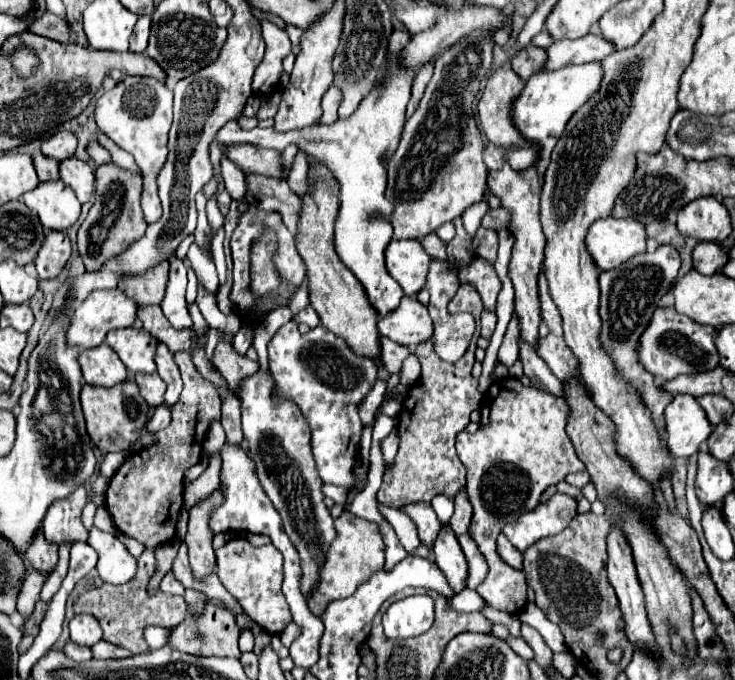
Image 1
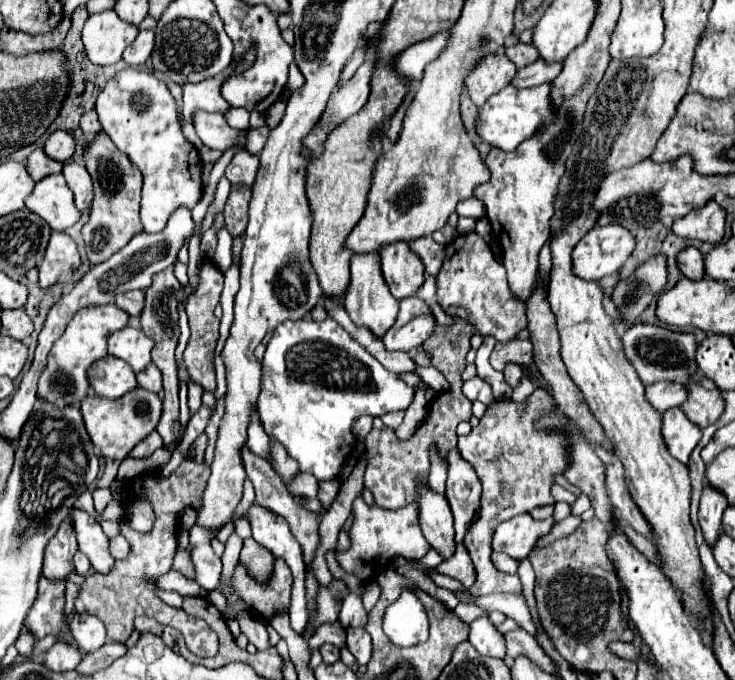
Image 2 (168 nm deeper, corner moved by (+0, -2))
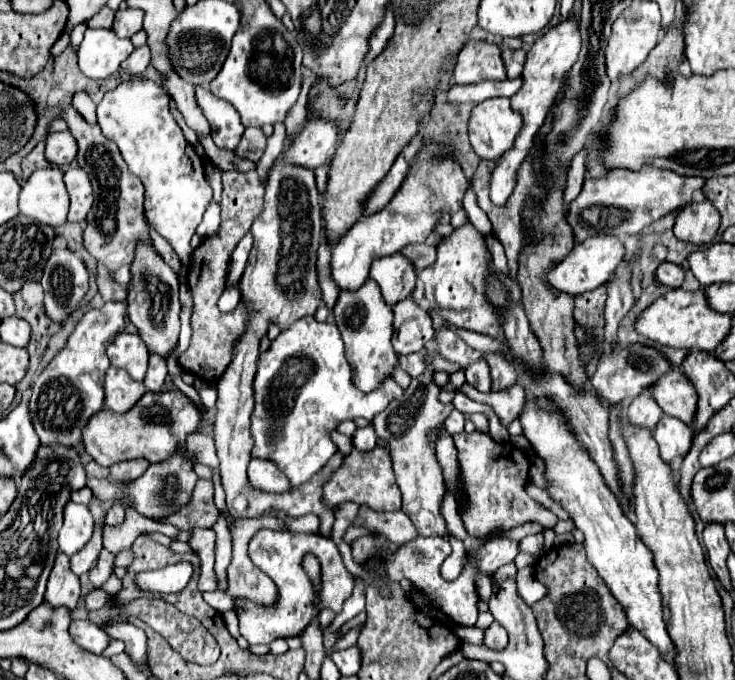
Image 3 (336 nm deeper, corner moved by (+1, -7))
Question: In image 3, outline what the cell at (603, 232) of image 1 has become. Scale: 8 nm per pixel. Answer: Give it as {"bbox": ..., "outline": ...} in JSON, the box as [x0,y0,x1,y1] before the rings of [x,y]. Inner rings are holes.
{"bbox":[550,236,626,296],"outline":[[[590,236],[588,240],[578,242],[572,248],[572,252],[562,260],[562,264],[558,264],[550,272],[550,284],[572,296],[594,290],[612,278],[612,274],[616,272],[616,268],[620,266],[620,262],[624,258],[624,254],[626,254],[624,244],[616,236]]]}

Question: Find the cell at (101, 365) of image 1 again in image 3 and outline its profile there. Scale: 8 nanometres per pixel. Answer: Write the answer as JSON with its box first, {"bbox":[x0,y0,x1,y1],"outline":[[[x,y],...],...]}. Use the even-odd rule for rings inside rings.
{"bbox":[104,366,146,412],"outline":[[[110,366],[106,372],[104,390],[106,390],[106,400],[104,400],[106,408],[114,412],[126,412],[144,396],[146,386],[142,382],[130,380],[130,376],[120,368]]]}

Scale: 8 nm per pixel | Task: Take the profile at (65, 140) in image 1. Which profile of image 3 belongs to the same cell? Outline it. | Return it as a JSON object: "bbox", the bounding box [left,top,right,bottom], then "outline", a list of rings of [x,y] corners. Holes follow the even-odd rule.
{"bbox":[46,132,78,166],"outline":[[[54,132],[46,138],[46,158],[54,166],[70,166],[70,162],[76,158],[78,146],[70,132]]]}

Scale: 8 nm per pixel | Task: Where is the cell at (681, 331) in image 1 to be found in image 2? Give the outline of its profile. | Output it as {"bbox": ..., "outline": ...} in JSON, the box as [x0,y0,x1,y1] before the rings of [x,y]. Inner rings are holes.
{"bbox":[621,323,697,385],"outline":[[[637,323],[625,331],[625,335],[621,337],[621,343],[623,343],[623,353],[627,361],[631,361],[643,385],[651,385],[657,381],[683,383],[697,373],[697,363],[695,363],[697,343],[691,333],[675,333],[663,327]]]}

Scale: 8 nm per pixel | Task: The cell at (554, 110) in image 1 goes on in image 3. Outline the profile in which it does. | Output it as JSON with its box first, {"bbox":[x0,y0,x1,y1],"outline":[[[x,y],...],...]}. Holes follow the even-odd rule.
{"bbox":[468,98,522,160],"outline":[[[490,98],[472,108],[468,138],[480,158],[498,160],[514,146],[522,128],[522,114],[512,110],[508,98]]]}

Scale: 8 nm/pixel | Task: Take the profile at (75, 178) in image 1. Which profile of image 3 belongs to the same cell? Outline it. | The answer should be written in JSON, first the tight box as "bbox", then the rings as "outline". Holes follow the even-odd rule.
{"bbox":[64,168,92,222],"outline":[[[70,168],[64,172],[64,182],[70,194],[70,212],[68,220],[70,222],[82,222],[92,208],[92,184],[82,168]]]}

